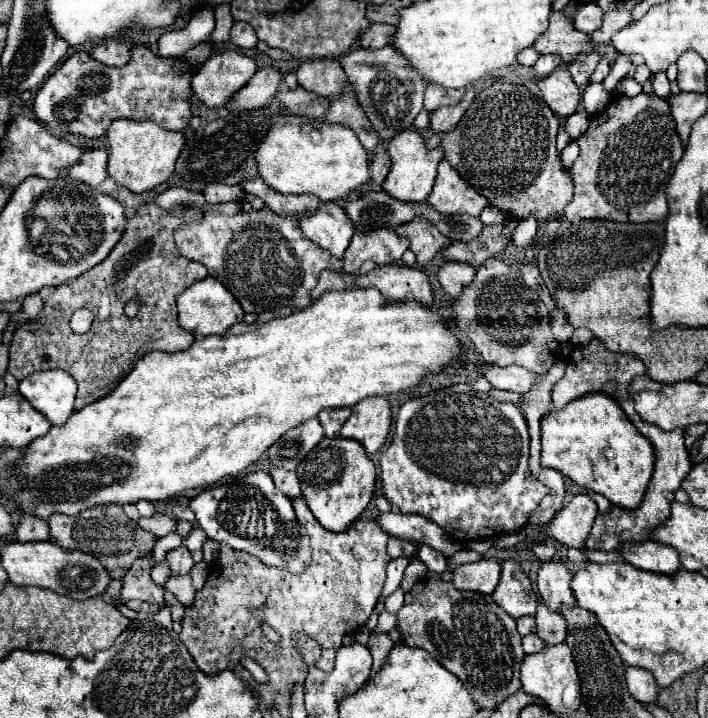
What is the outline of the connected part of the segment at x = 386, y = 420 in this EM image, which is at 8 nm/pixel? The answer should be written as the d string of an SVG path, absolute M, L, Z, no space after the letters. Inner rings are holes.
M365 398L351 408L351 416L341 428L343 438L353 438L363 444L367 454L377 452L391 432L391 404L387 398Z

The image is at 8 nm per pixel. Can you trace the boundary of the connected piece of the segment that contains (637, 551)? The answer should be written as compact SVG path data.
M645 540L645 542L629 542L619 546L619 554L625 558L625 562L633 564L635 568L649 570L649 572L661 572L661 574L675 574L681 568L677 550L671 550L665 544Z

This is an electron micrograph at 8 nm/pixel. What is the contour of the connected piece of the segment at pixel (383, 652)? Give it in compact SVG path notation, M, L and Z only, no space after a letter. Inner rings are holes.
M371 634L369 642L367 642L367 648L369 648L371 654L373 654L373 668L371 668L371 676L369 676L369 678L373 678L373 676L383 668L383 664L385 664L385 660L387 660L389 652L393 650L393 646L395 646L395 644L387 638L387 634L381 634L381 636L373 636L373 634Z

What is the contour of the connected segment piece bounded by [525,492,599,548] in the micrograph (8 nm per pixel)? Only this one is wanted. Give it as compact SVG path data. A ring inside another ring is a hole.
M575 494L573 500L567 504L567 508L561 508L561 512L553 518L553 522L545 528L539 526L527 526L527 536L553 538L565 546L571 548L583 548L585 538L589 536L589 530L595 522L595 516L599 514L597 504L587 494Z

